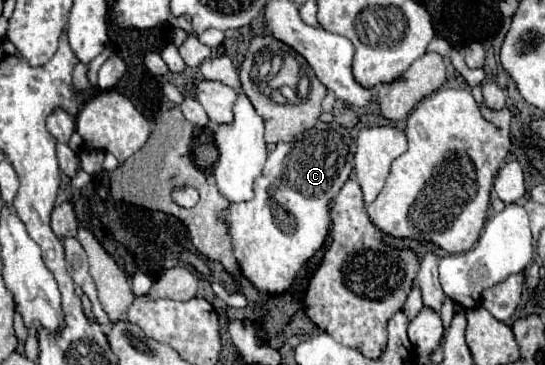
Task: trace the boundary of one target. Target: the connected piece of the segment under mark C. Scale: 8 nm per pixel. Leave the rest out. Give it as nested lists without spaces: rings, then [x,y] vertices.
[[[317,122],[307,132],[301,132],[291,142],[279,142],[267,156],[261,176],[255,180],[255,196],[243,204],[229,204],[219,212],[219,220],[229,224],[233,254],[243,276],[259,290],[271,296],[279,296],[289,290],[299,268],[321,250],[325,238],[329,236],[329,204],[349,180],[353,170],[353,138],[341,124]]]

